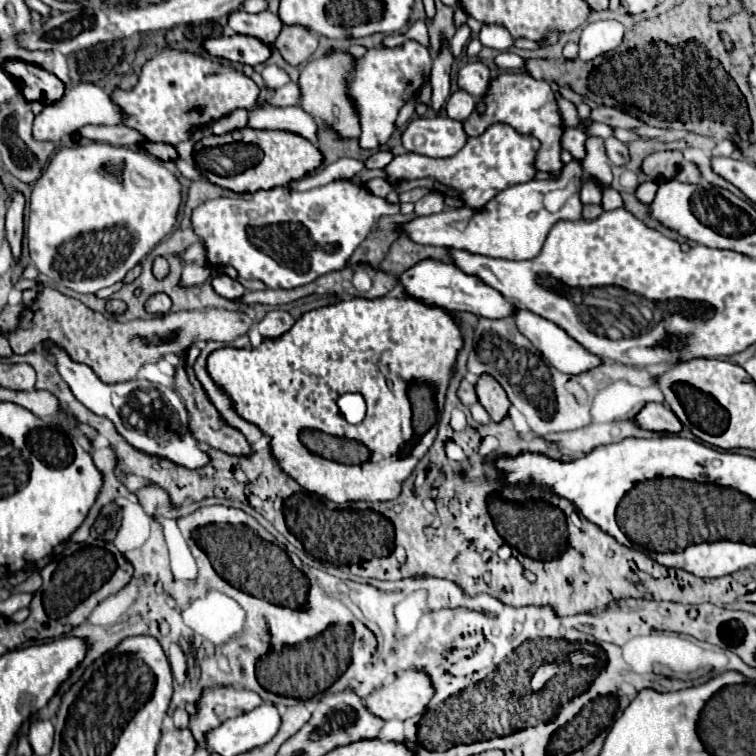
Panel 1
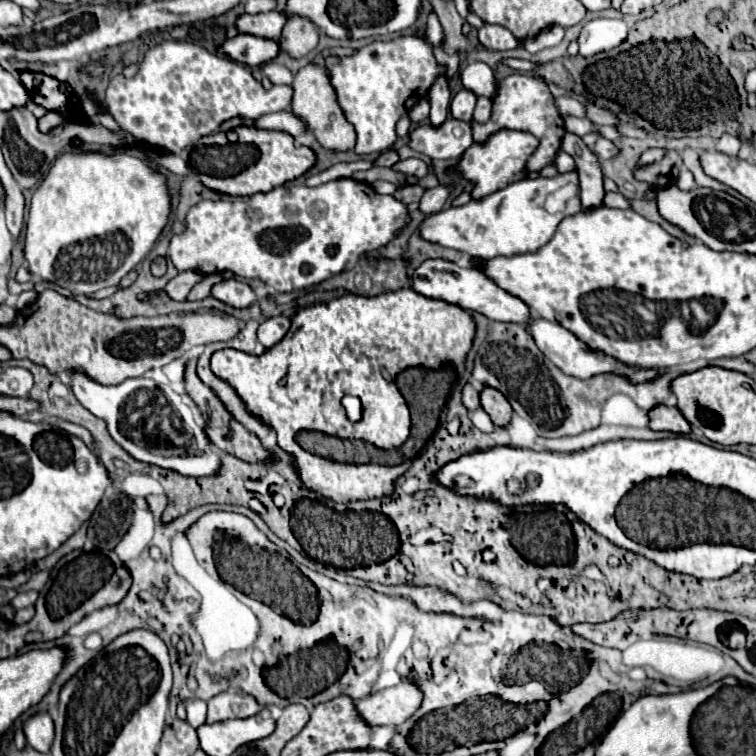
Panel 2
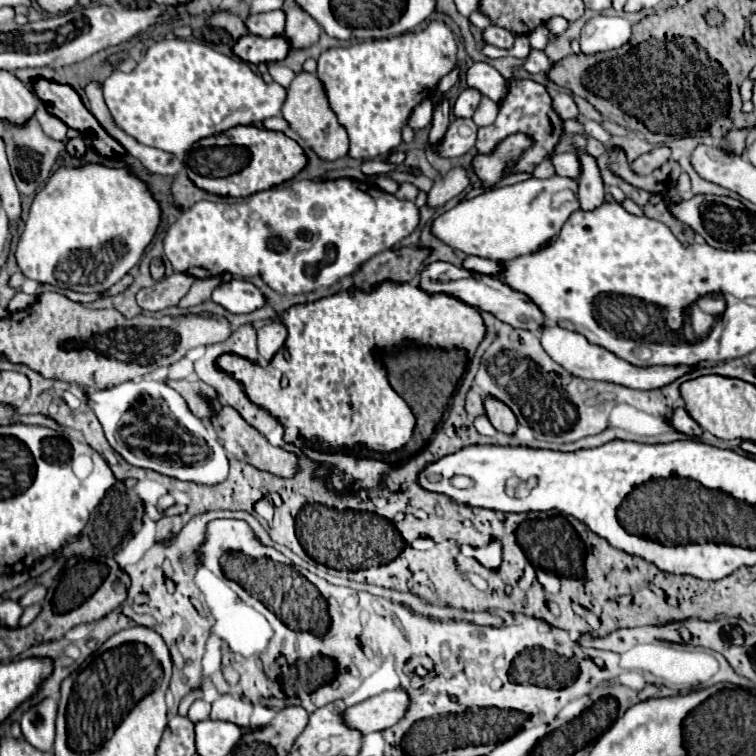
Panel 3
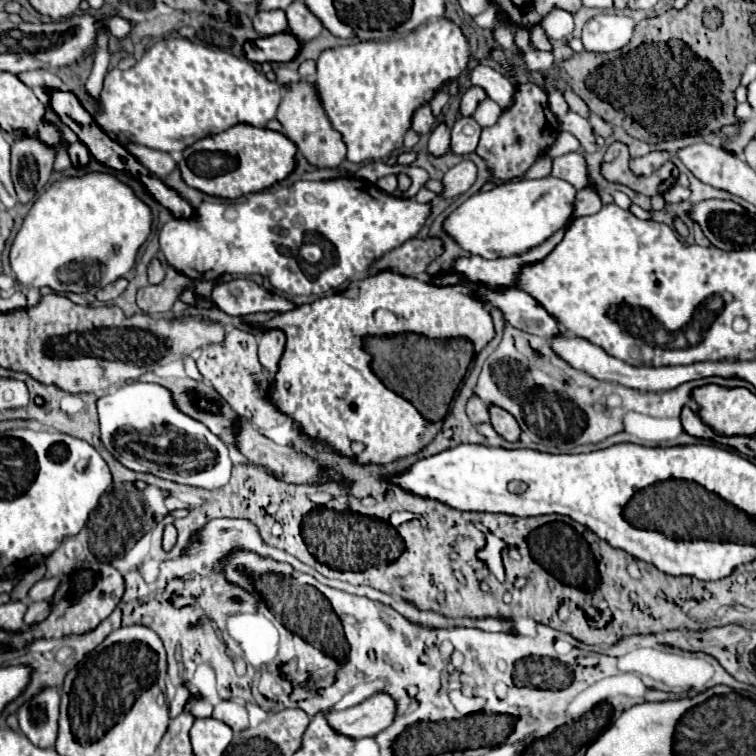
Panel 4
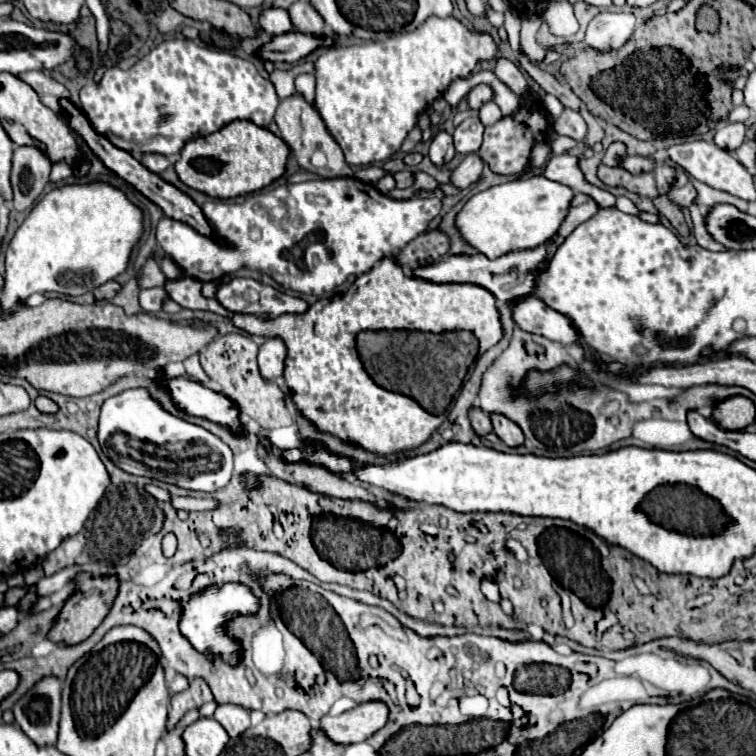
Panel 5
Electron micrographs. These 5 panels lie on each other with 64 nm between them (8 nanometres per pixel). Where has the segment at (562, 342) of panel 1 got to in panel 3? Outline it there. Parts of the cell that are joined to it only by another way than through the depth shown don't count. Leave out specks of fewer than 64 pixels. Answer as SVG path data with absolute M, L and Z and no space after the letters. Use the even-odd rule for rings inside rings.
M544 326L540 330L540 340L542 340L544 350L550 354L550 358L578 378L614 382L614 384L620 384L620 386L636 388L636 390L658 390L658 388L664 388L668 384L672 384L674 380L692 372L690 366L650 366L650 368L632 366L632 364L616 358L612 352L604 350L602 346L592 346L582 334L564 330L560 326Z

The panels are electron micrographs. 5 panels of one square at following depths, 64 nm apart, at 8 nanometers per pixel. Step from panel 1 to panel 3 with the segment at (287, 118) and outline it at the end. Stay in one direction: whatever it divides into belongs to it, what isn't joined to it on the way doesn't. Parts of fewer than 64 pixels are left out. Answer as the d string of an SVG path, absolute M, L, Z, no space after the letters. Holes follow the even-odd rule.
M274 116L274 118L268 118L268 120L264 120L264 122L262 122L262 126L264 126L264 128L268 128L268 130L288 132L288 124L286 124L286 120L284 120L282 116Z

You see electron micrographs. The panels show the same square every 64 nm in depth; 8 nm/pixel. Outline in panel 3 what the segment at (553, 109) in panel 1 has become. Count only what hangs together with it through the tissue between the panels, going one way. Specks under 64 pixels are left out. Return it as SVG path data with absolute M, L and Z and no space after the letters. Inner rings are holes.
M514 80L514 82L510 82L510 92L500 102L500 112L498 112L496 122L492 126L486 126L486 128L478 130L476 152L478 154L492 154L494 148L504 138L508 138L516 132L528 134L534 144L528 150L524 150L524 154L512 166L504 168L504 176L516 174L516 172L532 172L532 168L536 164L540 164L546 156L550 156L550 152L554 150L554 146L560 142L560 136L562 136L562 120L552 110L552 100L550 100L546 88L538 82L534 82L534 80Z

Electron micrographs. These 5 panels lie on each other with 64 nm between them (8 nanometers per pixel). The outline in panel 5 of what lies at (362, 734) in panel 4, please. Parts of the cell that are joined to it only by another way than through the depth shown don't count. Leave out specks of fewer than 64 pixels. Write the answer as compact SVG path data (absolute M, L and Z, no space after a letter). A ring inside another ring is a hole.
M372 700L358 704L356 708L340 714L340 716L322 716L318 728L324 730L330 742L336 744L358 744L370 738L376 730L386 726L388 708L384 702Z

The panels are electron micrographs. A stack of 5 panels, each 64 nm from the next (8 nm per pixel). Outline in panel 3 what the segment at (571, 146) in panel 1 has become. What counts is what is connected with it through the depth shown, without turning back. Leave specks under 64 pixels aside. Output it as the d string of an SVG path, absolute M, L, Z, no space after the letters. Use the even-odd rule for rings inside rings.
M588 154L580 156L582 160L582 178L580 178L580 190L578 190L578 200L580 200L580 210L596 210L604 202L604 184L596 166L596 160Z

